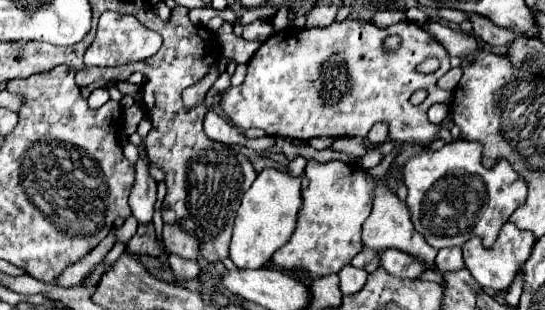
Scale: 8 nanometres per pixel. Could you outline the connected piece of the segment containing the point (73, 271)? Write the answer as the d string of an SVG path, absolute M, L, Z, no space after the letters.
M110 230L110 234L84 258L84 260L80 260L78 264L72 264L72 266L68 266L64 272L62 272L62 278L58 280L58 284L60 286L64 286L64 288L70 288L70 286L78 286L82 280L84 280L84 276L108 254L108 250L112 248L112 244L114 244L114 230Z

